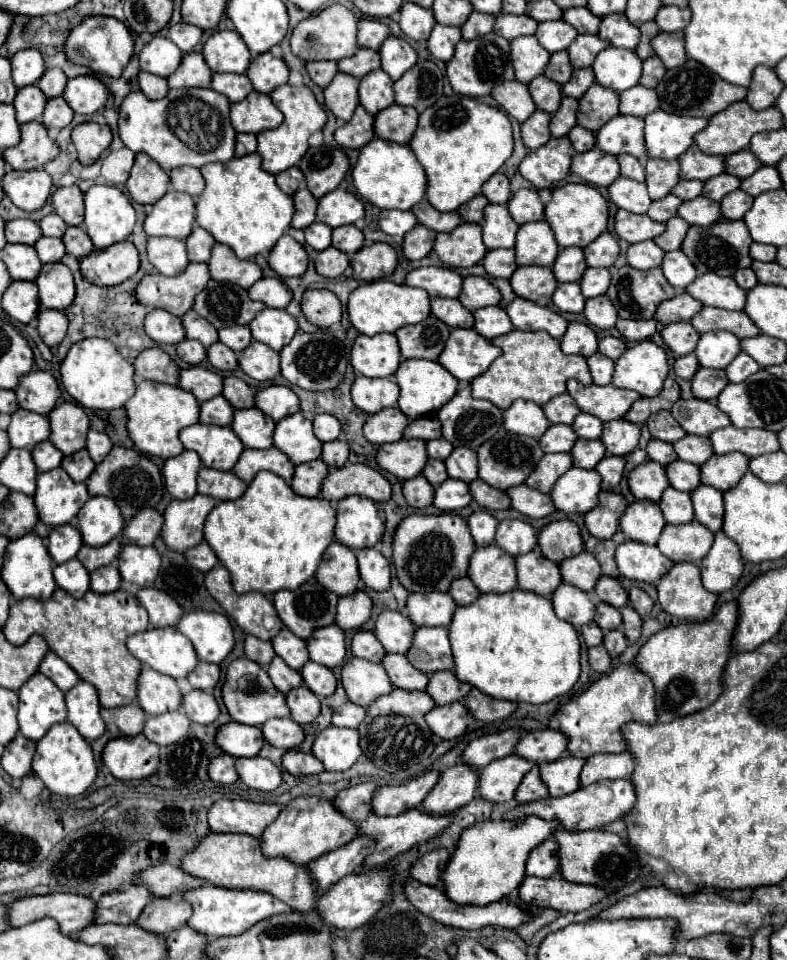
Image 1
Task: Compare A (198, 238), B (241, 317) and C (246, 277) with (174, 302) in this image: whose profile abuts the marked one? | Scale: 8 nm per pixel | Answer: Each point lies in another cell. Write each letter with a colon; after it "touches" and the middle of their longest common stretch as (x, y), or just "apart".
A: touches (199, 261)
B: touches (198, 293)
C: touches (208, 270)

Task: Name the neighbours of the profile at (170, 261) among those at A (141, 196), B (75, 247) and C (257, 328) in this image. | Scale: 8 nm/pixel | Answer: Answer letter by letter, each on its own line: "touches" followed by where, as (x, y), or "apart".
A: apart
B: apart
C: apart

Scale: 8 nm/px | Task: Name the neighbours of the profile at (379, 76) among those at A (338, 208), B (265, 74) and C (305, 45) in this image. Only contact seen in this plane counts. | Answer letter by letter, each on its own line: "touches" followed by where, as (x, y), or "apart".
A: apart
B: apart
C: apart

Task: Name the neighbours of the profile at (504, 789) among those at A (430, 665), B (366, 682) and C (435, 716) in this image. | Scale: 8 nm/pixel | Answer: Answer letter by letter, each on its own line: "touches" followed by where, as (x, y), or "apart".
A: apart
B: apart
C: apart

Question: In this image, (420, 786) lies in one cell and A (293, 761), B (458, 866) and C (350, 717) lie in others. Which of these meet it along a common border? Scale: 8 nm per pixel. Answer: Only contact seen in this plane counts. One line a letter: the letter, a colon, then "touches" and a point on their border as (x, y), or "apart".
A: apart
B: apart
C: apart

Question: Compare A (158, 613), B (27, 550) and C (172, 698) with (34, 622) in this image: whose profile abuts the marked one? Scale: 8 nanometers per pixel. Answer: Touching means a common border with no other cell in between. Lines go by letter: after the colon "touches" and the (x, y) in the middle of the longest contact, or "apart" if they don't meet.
A: touches (144, 609)
B: touches (35, 597)
C: touches (136, 685)

